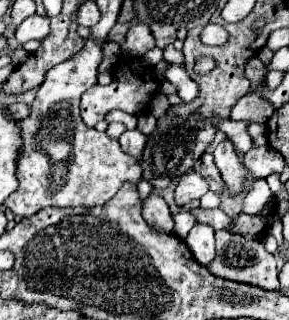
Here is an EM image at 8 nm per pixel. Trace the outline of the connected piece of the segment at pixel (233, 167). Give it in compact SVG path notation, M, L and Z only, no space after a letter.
M229 138L221 140L221 144L217 144L213 156L215 156L215 164L217 164L217 168L221 170L221 176L223 176L225 184L227 184L227 188L229 188L231 192L243 190L243 188L245 188L245 180L249 178L249 176L247 176L249 172L247 172L245 166L241 164L241 160L239 160L239 156L237 156L237 152L235 152L233 142L231 142Z

